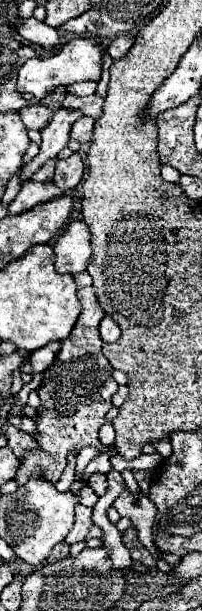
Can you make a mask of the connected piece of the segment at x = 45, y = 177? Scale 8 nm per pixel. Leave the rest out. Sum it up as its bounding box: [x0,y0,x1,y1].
[31,159,55,183]

